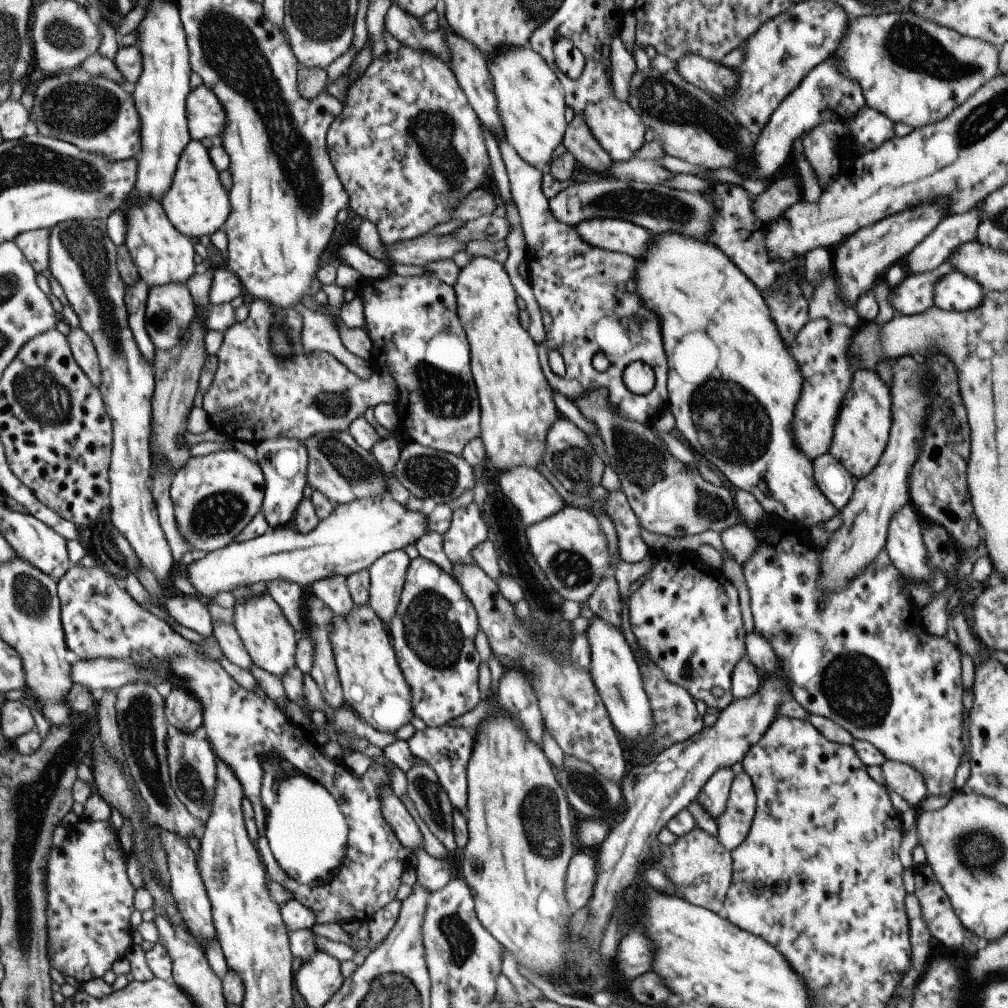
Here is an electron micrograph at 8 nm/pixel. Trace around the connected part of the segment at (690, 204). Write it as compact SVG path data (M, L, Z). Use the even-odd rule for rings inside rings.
M590 174L585 182L568 186L548 199L548 209L559 222L570 227L582 220L615 216L631 220L655 235L669 232L701 240L705 240L705 232L710 229L708 218L714 211L710 199L698 192L678 191L635 181L630 183L611 179L607 174Z

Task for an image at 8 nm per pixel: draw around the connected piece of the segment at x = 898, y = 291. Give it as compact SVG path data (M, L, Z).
M945 260L933 270L918 275L907 274L888 294L888 305L895 313L919 314L933 305L932 292L935 281L952 271L952 264Z

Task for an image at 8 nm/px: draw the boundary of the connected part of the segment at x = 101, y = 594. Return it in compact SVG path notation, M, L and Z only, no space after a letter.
M72 564L65 574L56 582L56 595L60 602L60 621L64 634L64 641L68 650L74 652L80 659L113 659L118 661L129 661L138 667L155 667L160 663L164 663L170 667L170 676L168 682L175 687L180 685L186 689L192 697L195 697L202 708L202 726L205 730L205 740L209 743L210 749L217 759L223 761L233 773L233 776L241 783L244 797L251 803L254 823L257 829L257 838L255 842L256 851L260 856L261 864L263 864L267 880L275 880L283 888L286 888L293 894L293 899L300 902L301 905L311 909L316 916L315 923L337 923L339 925L351 922L368 922L375 911L385 906L394 899L396 890L399 888L399 877L407 868L407 858L411 854L394 835L390 826L383 820L380 811L380 802L378 799L378 790L381 787L389 787L389 777L385 773L385 768L378 763L373 763L369 768L361 773L361 776L354 777L342 764L340 760L330 759L324 755L319 747L310 741L308 735L298 735L294 733L295 725L288 721L283 712L278 709L277 705L261 690L255 687L253 690L245 690L241 688L223 667L214 660L208 659L198 647L197 643L187 641L177 632L165 623L163 620L153 616L149 609L143 605L136 603L127 592L123 590L120 582L113 578L109 573L105 573L101 567L94 565L93 567L82 567L78 564Z

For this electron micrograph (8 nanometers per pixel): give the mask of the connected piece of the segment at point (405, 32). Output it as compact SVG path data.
M395 3L387 7L383 20L384 30L388 30L399 44L415 50L429 51L450 68L450 56L442 30L428 33L413 15L409 15Z

